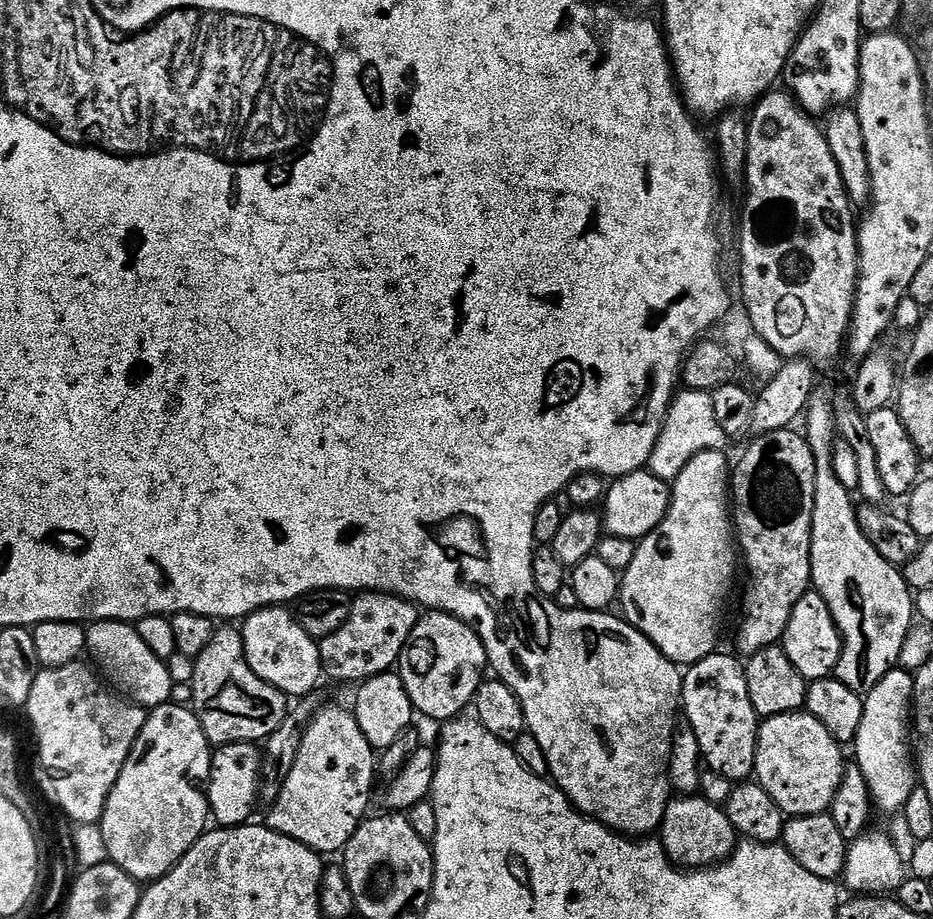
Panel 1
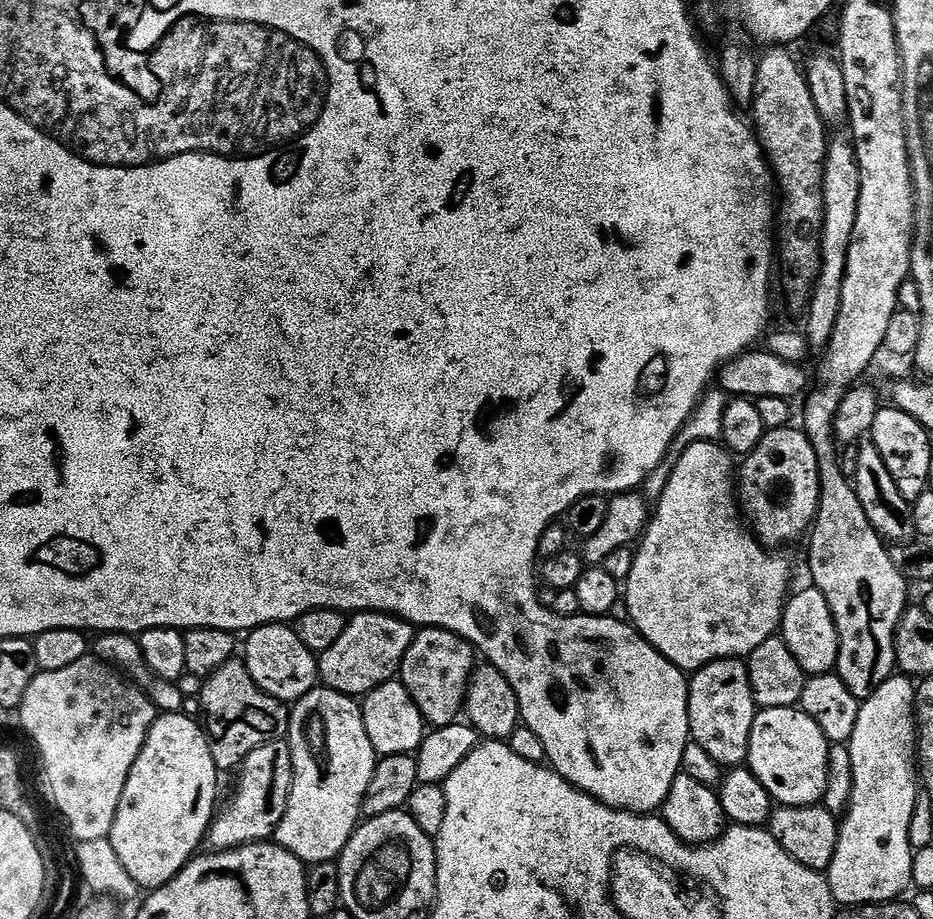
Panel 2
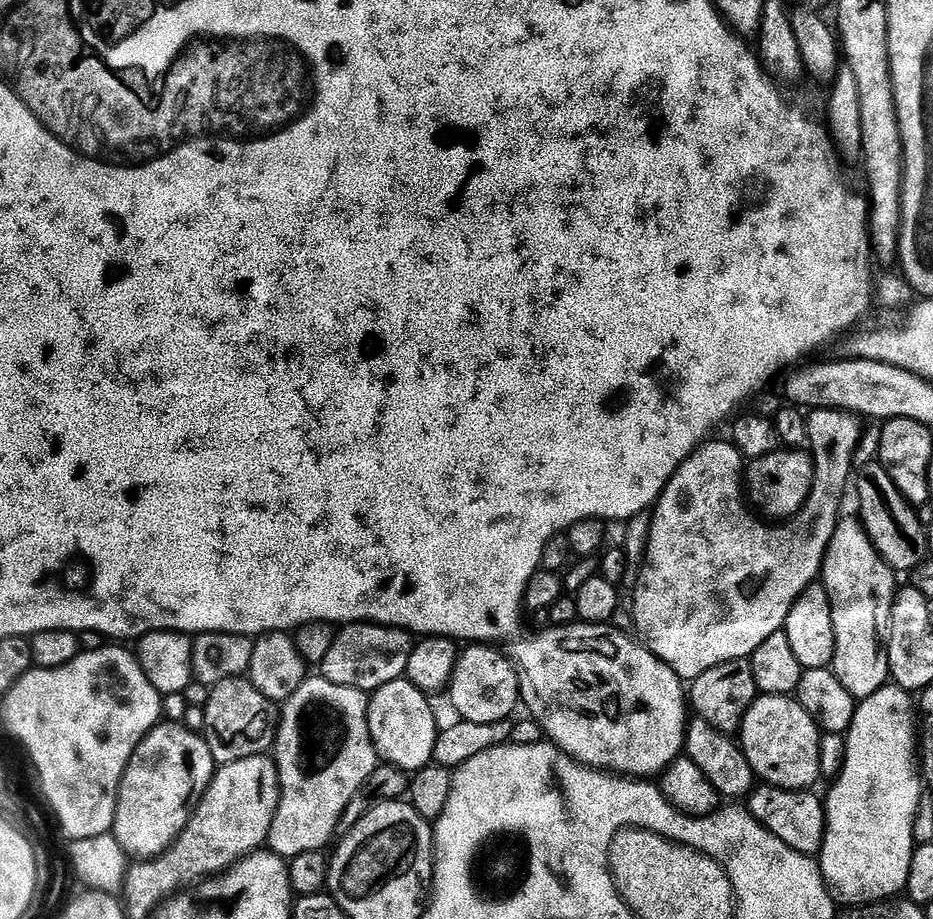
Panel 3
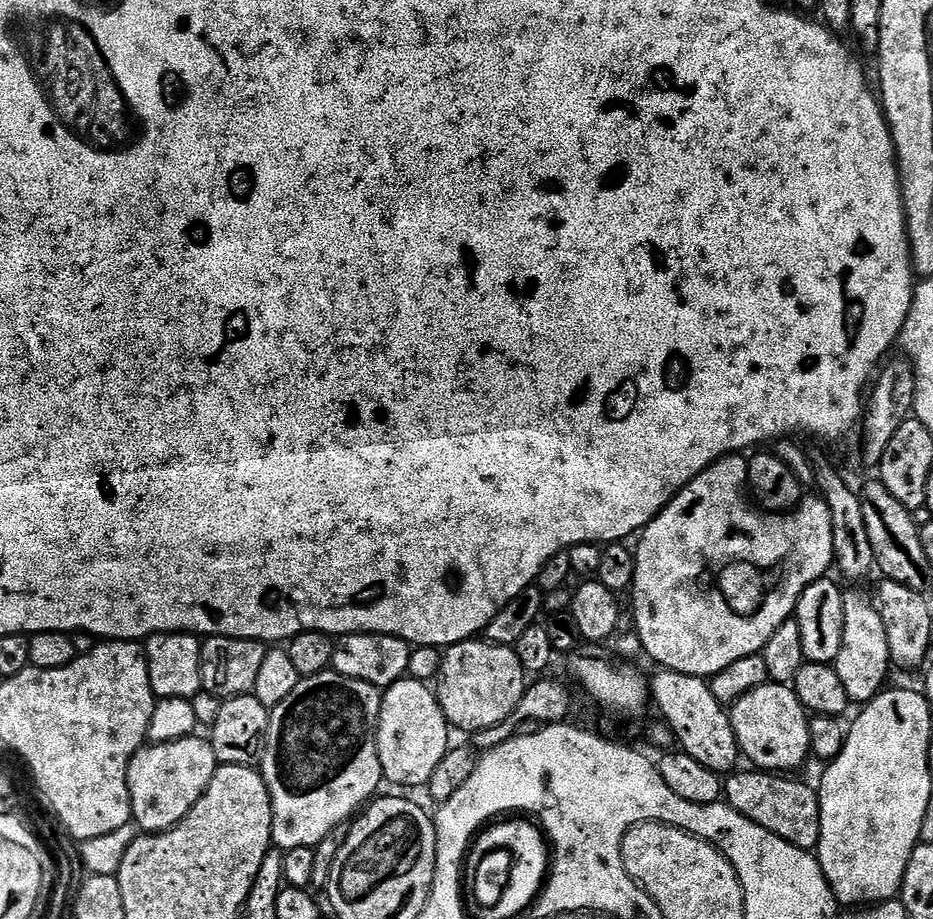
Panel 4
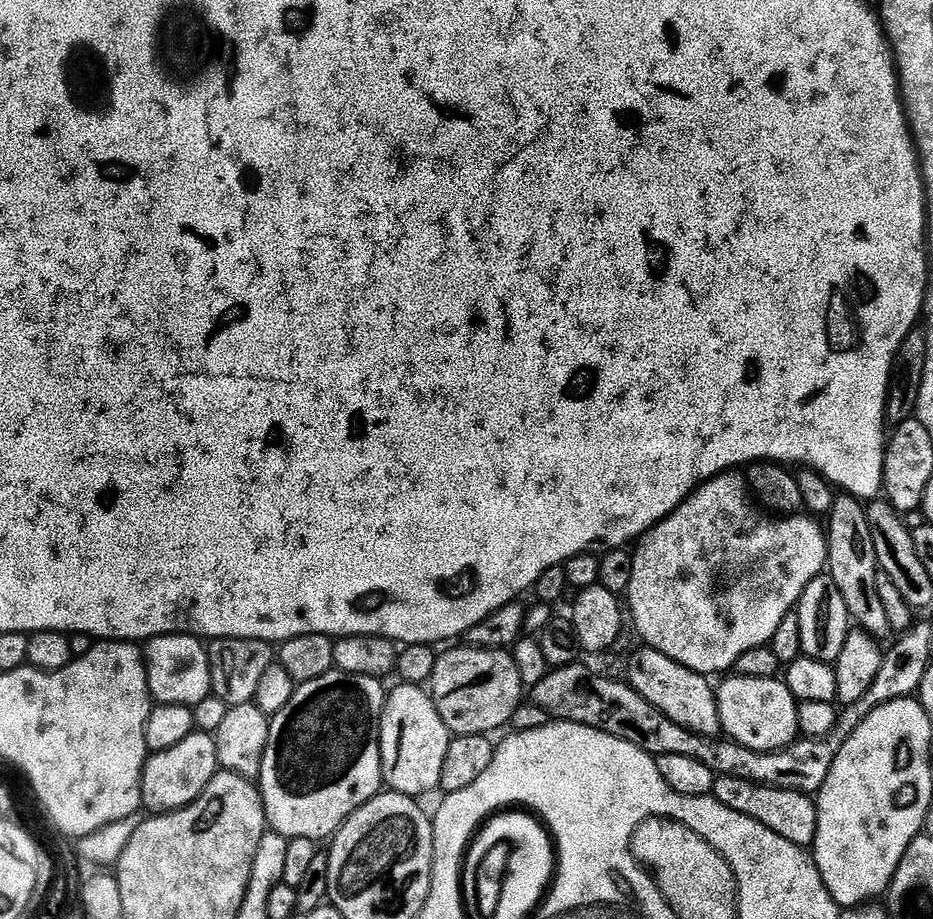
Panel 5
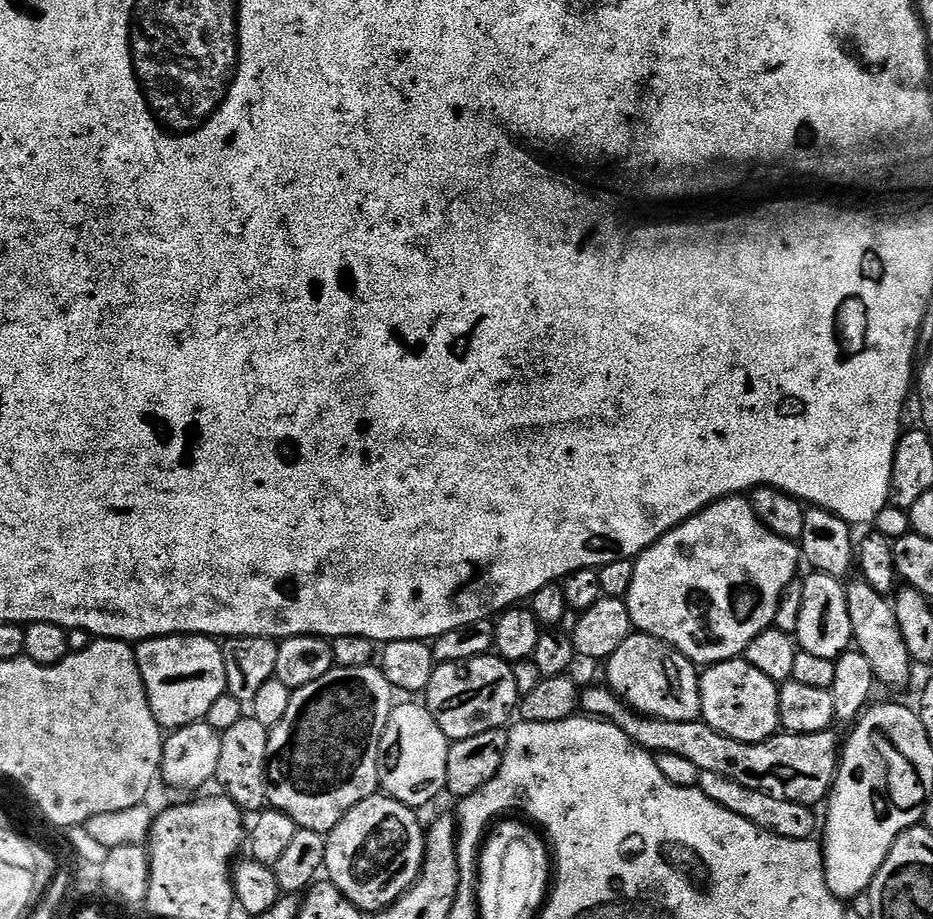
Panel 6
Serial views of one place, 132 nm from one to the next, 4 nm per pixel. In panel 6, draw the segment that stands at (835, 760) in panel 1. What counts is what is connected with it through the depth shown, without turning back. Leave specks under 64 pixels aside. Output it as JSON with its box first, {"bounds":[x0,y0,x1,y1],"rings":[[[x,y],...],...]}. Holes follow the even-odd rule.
{"bounds":[700,658,780,744],"rings":[[[743,658],[723,660],[700,672],[700,715],[705,724],[742,742],[757,744],[777,735],[780,728],[777,681],[766,678],[762,670]]]}

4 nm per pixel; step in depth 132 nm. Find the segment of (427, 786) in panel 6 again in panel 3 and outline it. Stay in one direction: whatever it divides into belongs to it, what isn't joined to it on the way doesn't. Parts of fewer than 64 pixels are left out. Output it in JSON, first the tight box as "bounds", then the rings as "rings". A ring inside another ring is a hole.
{"bounds":[368,678,438,774],"rings":[[[401,678],[382,686],[377,692],[371,693],[368,702],[368,725],[370,738],[376,747],[376,755],[385,765],[399,768],[409,774],[417,772],[419,768],[433,763],[434,746],[438,735],[436,716],[432,713],[432,704],[422,689],[416,688],[407,678]]]}

